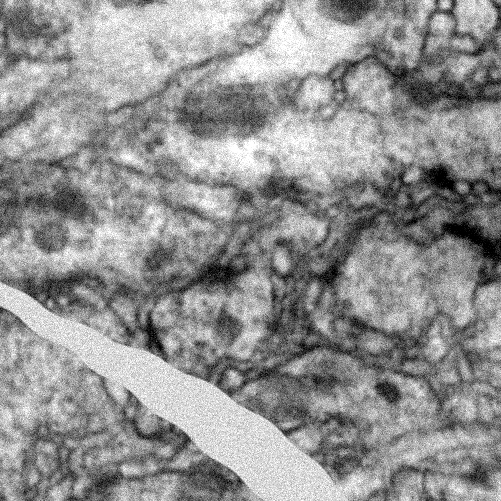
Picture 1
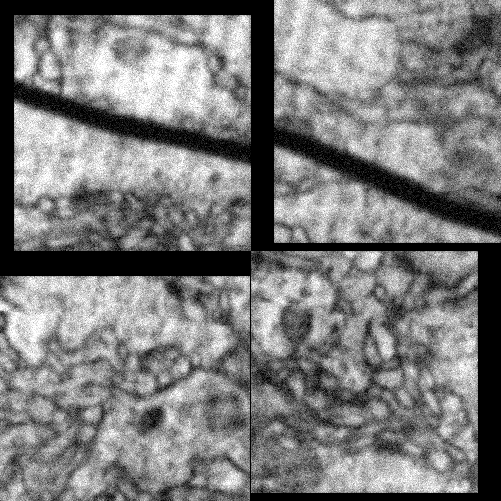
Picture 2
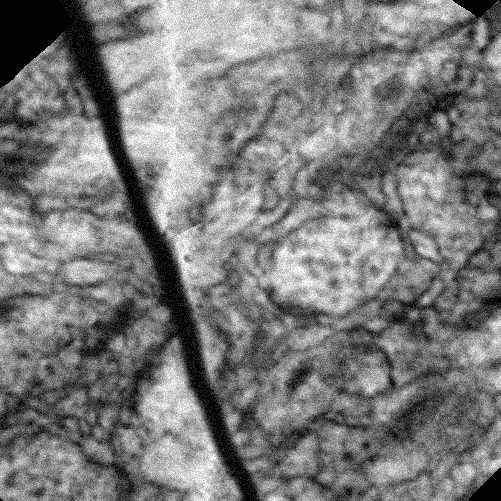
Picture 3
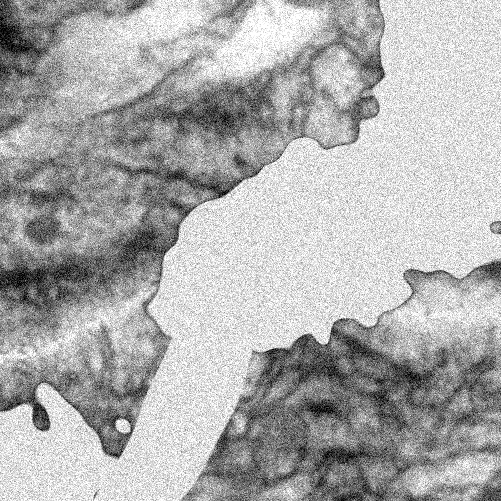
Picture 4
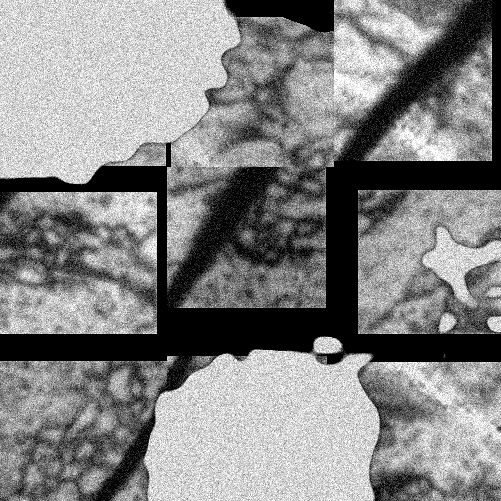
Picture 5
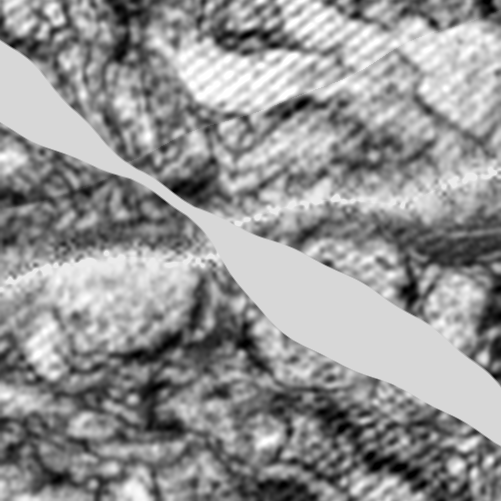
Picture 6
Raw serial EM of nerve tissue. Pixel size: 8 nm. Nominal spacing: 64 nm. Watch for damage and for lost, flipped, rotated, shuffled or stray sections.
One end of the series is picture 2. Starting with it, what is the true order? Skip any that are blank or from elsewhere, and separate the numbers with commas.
2, 5, 1, 4, 3, 6

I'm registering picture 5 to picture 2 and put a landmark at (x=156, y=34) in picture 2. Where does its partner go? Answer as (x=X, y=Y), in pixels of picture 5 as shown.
(x=206, y=185)

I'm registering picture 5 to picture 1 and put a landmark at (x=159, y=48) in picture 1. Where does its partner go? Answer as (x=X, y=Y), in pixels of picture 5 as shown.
(x=379, y=279)

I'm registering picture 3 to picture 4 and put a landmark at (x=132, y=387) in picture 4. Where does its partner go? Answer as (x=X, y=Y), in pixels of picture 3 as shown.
(x=413, y=295)

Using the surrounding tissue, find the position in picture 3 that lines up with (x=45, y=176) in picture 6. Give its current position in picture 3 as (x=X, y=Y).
(x=78, y=309)

